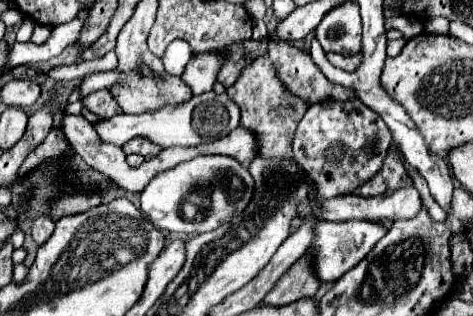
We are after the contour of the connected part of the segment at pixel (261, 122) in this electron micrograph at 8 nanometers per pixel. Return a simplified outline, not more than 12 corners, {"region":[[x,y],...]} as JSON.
{"region":[[265,55],[245,66],[227,96],[261,156],[293,158],[307,104],[275,78]]}

